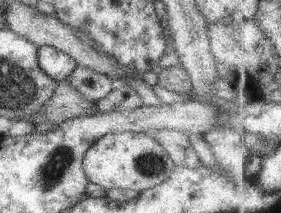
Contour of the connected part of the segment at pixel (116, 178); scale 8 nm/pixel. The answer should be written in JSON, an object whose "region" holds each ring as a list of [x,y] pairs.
{"region":[[[130,131],[102,136],[88,148],[83,159],[87,180],[110,189],[135,190],[142,193],[165,182],[175,170],[176,164],[168,152],[152,137]]]}

